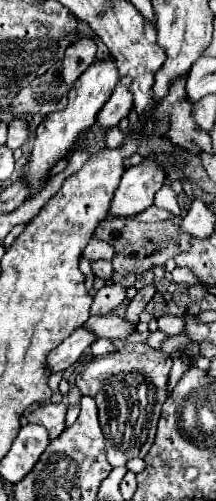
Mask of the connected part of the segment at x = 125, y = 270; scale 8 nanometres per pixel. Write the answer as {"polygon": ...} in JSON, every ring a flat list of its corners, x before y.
{"polygon":[[107,215,103,221,99,221,93,237,107,241,115,249,113,267,121,275,129,275,129,273,143,275,157,265,165,265,167,259,173,259,183,249,187,249,189,239,191,239,171,219,167,219,163,223,145,223,143,225,137,219,121,219,121,217,111,217,111,215]]}

